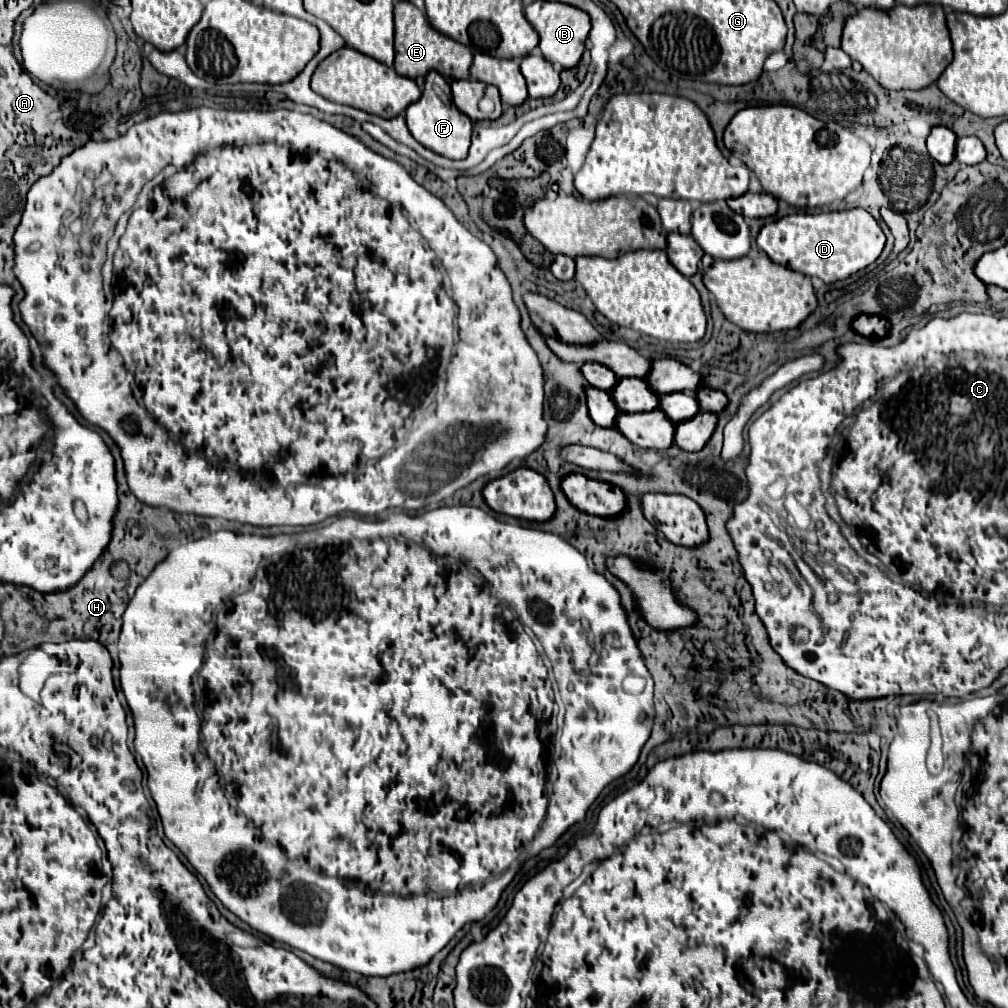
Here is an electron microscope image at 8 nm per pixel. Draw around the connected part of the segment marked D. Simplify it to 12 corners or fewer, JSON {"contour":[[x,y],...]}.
{"contour":[[867,210],[793,214],[761,228],[775,264],[831,284],[873,264]]}

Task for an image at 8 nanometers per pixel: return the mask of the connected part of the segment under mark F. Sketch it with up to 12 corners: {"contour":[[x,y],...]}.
{"contour":[[427,74],[409,104],[407,128],[417,142],[451,160],[467,158],[473,122],[445,106],[450,86]]}

